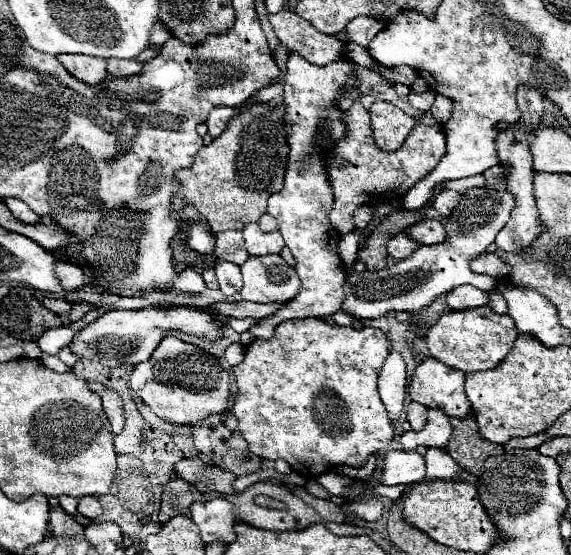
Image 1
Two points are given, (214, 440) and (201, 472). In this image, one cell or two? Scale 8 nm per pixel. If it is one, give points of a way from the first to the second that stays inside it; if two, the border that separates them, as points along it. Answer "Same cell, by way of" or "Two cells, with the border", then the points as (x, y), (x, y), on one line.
Two cells, with the border (199, 457), (203, 461), (206, 461), (211, 465), (220, 467), (222, 470), (231, 472), (234, 476), (238, 476)

